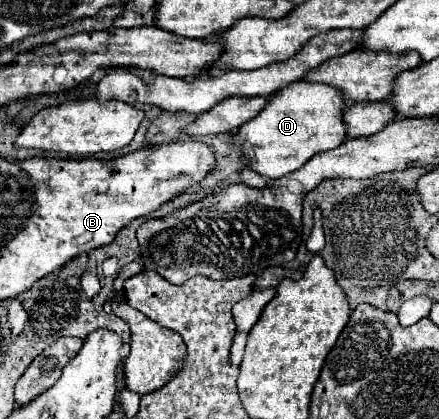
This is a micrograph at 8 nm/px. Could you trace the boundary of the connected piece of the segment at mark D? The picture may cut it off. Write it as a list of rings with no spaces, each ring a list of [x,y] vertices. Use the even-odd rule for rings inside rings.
[[[295,82],[269,98],[269,104],[233,134],[237,146],[241,146],[251,168],[261,176],[275,180],[301,168],[317,152],[327,152],[347,138],[347,126],[343,114],[347,108],[339,88],[313,82]]]

